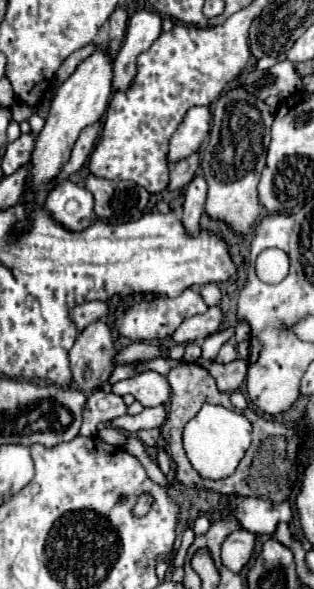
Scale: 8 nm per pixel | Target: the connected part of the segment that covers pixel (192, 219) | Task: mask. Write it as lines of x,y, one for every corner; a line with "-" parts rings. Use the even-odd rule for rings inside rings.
196,175
190,185
186,187
186,201
184,201
184,215
182,215
182,223
188,229
188,233
198,233
198,221
202,217
204,211
204,203
206,203
206,179
202,175

